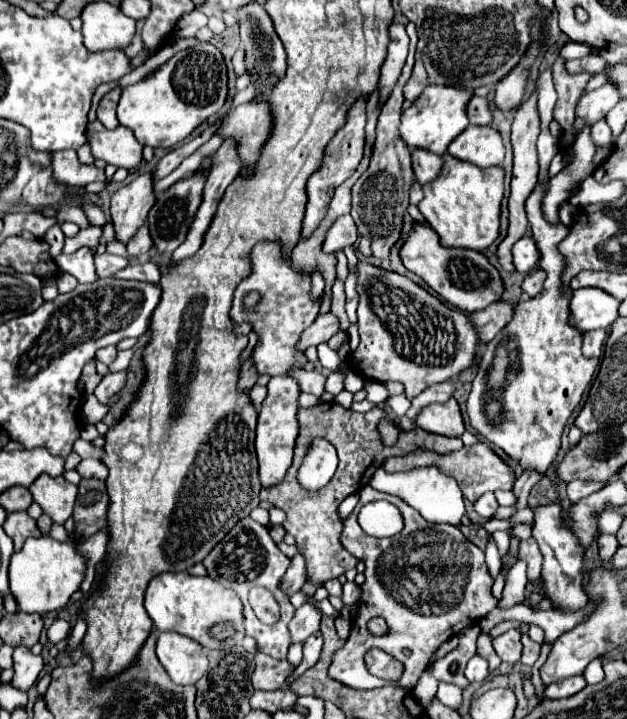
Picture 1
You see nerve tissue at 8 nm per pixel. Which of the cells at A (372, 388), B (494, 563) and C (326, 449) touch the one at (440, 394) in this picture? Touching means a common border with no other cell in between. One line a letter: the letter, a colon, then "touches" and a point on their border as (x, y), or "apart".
A: apart
B: apart
C: apart

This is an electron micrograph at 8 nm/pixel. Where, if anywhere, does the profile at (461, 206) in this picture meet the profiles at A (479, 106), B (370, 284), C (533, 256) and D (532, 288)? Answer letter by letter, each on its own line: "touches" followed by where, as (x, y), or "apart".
A: apart
B: apart
C: apart
D: apart

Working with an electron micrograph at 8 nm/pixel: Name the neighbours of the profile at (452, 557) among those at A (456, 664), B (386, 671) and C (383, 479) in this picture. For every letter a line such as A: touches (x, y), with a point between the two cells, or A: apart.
A: touches (466, 626)
B: touches (389, 654)
C: touches (413, 508)

